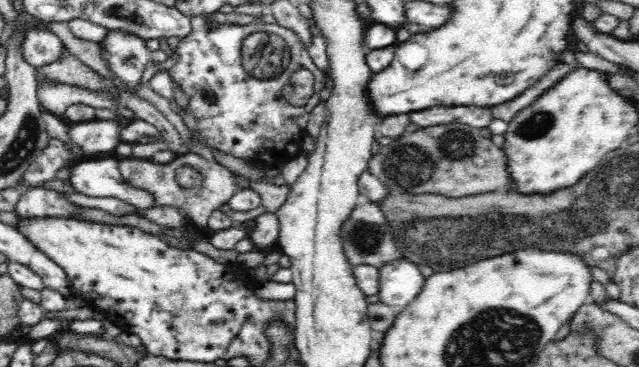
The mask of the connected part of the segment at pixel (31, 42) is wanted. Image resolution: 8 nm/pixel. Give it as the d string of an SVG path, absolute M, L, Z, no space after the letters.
M30 29L21 45L26 62L35 67L52 64L68 53L60 37L45 29Z

